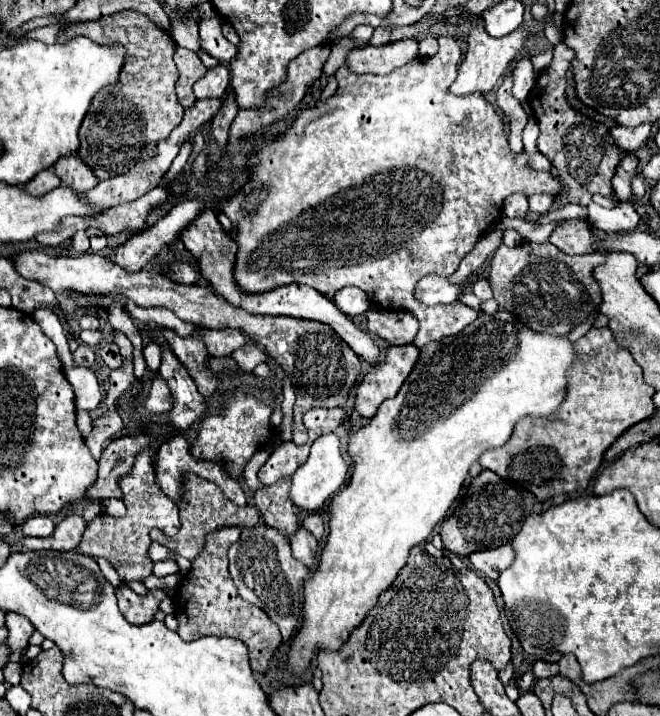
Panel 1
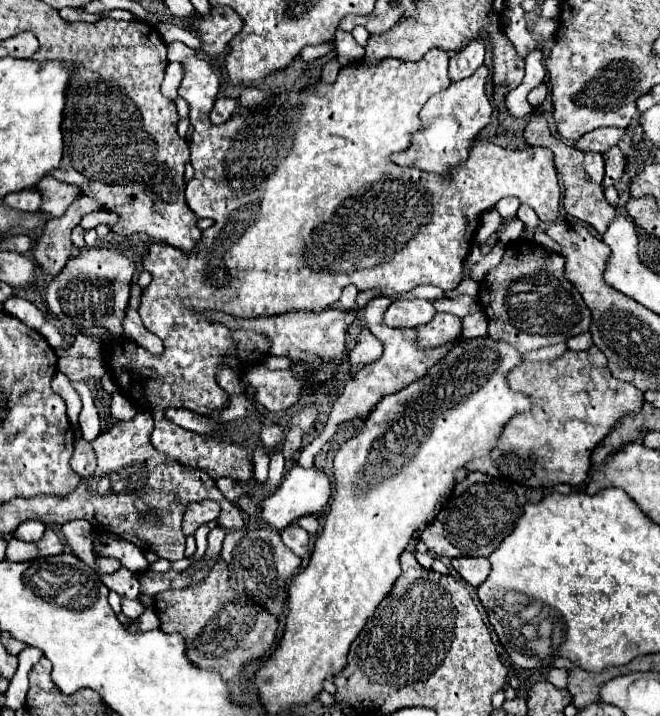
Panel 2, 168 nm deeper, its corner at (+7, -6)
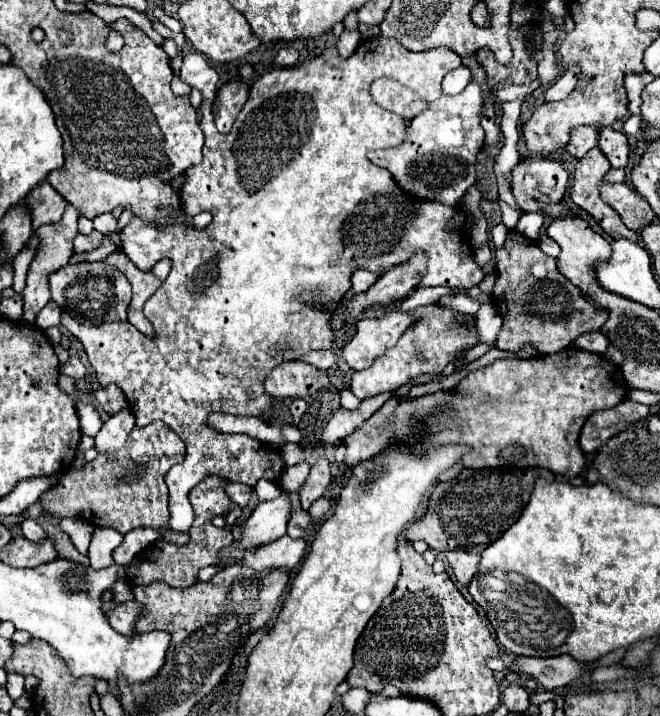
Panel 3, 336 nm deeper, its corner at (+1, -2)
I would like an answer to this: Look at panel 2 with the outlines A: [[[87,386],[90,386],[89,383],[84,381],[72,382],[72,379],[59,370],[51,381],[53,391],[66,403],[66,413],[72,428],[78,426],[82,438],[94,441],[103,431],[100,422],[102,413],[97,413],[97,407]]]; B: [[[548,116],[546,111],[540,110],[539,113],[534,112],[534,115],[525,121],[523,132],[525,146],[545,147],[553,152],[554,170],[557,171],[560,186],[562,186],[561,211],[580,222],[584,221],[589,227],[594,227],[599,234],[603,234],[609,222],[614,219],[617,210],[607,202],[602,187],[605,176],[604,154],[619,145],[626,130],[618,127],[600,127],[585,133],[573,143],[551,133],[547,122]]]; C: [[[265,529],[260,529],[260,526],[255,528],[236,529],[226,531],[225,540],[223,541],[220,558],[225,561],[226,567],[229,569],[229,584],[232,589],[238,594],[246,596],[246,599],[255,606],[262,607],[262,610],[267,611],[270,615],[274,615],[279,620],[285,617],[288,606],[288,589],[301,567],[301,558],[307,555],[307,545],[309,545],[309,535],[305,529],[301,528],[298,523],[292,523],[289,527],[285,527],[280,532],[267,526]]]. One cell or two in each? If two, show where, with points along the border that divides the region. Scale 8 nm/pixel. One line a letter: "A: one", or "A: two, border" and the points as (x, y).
A: two, border (72, 382), (81, 402), (81, 408), (77, 417), (78, 425)
B: two, border (575, 143), (583, 150), (596, 151), (603, 154)
C: two, border (280, 532), (281, 540), (300, 558)

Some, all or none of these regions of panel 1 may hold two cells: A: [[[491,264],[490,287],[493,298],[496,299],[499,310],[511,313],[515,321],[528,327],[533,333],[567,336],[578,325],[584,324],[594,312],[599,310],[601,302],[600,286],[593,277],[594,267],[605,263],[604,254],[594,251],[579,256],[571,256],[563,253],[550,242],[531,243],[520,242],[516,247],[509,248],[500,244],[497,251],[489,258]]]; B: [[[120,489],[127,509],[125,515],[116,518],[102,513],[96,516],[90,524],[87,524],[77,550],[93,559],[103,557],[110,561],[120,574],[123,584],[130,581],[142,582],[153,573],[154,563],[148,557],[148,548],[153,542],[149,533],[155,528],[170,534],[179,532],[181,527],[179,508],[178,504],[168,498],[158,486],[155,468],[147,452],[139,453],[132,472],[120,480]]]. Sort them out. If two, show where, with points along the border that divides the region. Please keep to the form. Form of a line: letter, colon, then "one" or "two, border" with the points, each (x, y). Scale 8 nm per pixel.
A: one
B: one

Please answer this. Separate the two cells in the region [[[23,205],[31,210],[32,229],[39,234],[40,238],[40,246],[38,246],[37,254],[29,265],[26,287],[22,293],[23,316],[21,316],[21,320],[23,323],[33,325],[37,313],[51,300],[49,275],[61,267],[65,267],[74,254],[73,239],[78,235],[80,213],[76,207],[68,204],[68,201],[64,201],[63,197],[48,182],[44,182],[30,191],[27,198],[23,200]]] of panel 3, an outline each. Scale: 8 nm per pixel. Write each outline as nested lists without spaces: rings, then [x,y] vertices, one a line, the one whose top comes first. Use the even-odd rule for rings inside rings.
[[[44,182],[30,191],[23,205],[31,210],[31,225],[36,231],[43,225],[59,223],[68,201],[64,201],[48,182]]]
[[[68,204],[59,223],[43,225],[35,231],[39,234],[40,246],[38,246],[37,254],[29,265],[26,277],[26,287],[22,293],[23,316],[21,316],[21,320],[23,323],[33,325],[37,313],[39,313],[51,300],[48,280],[49,275],[61,269],[61,267],[65,267],[68,264],[70,257],[74,254],[73,239],[78,235],[79,216],[80,213],[76,207]]]

